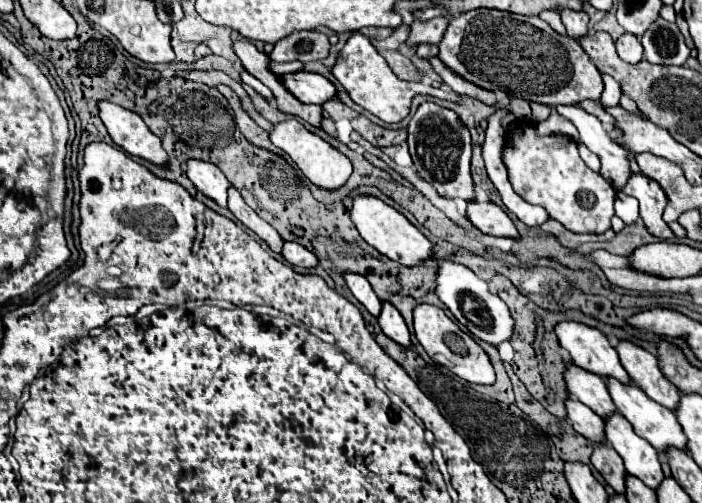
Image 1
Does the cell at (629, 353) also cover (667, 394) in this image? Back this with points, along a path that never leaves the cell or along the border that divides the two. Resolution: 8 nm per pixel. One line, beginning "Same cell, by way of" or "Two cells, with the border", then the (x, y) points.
Same cell, by way of (663, 397)

